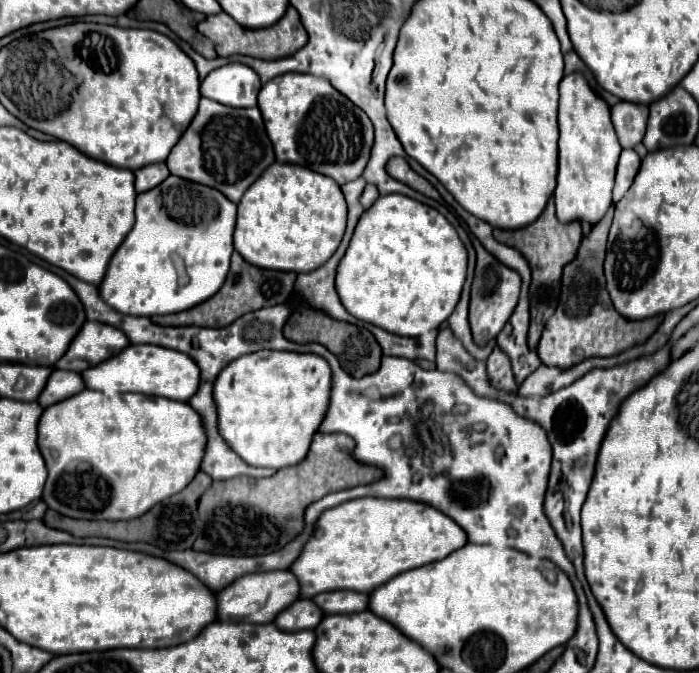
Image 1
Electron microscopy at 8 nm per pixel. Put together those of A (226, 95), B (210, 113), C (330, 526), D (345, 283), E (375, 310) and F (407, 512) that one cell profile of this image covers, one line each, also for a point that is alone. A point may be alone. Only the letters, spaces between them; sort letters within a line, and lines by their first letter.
A
B
C F
D E

